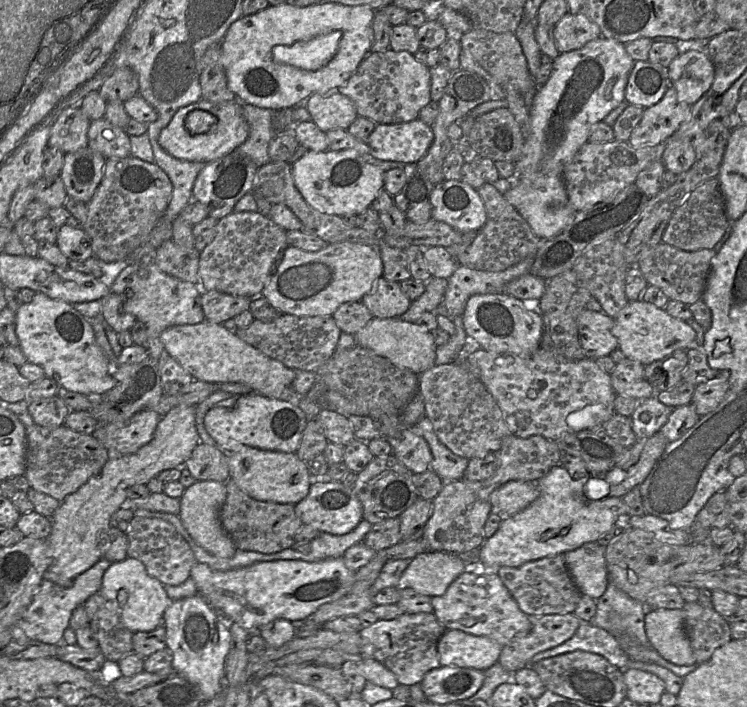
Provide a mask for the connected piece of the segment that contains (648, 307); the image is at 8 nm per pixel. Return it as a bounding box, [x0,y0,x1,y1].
[613,301,697,366]

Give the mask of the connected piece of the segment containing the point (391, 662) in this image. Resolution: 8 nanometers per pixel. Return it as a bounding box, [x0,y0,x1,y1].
[360,613,446,684]

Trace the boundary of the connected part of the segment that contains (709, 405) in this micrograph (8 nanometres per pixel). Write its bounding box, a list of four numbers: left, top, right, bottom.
[691,371,730,417]

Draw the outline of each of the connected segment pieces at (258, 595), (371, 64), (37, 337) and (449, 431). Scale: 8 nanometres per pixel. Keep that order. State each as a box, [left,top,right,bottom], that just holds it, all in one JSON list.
[[190,557,355,628],[337,48,431,124],[15,292,116,398],[418,362,512,460]]

